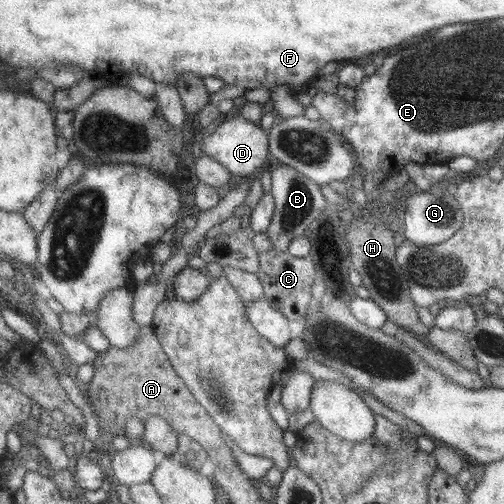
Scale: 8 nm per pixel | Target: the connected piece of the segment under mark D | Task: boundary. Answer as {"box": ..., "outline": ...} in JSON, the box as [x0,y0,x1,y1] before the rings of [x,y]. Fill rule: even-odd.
{"box":[200,115,268,180],"outline":[[[228,115],[209,136],[203,137],[200,148],[201,153],[219,161],[235,180],[257,177],[266,165],[268,133],[240,115],[236,117]]]}

